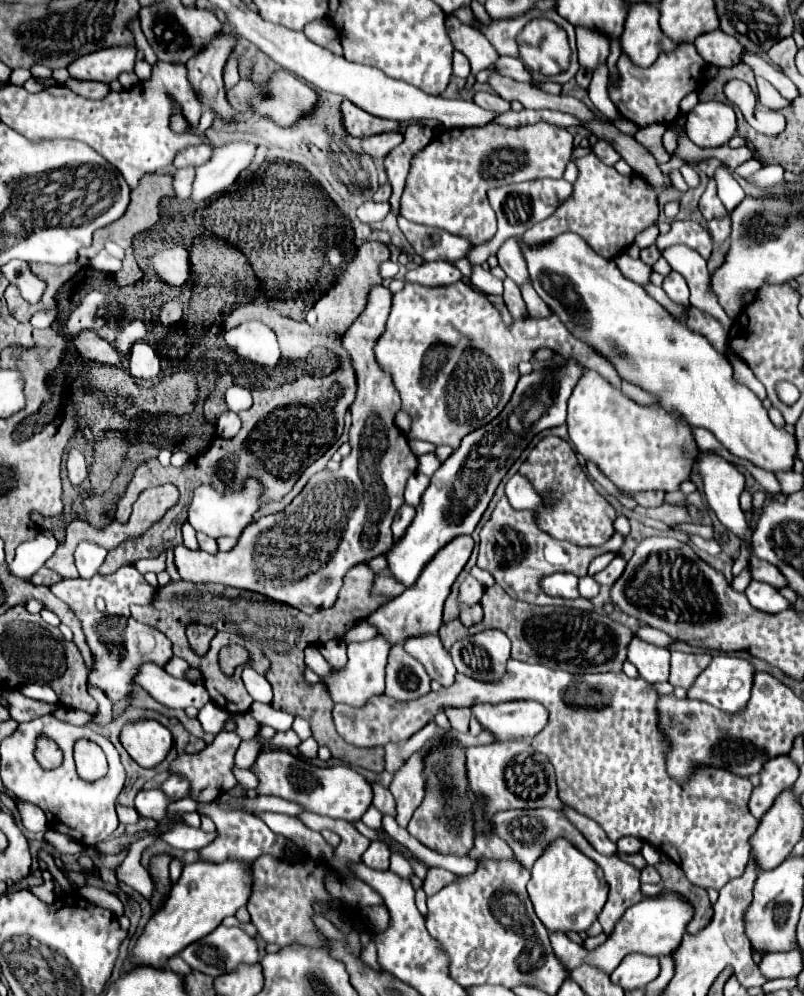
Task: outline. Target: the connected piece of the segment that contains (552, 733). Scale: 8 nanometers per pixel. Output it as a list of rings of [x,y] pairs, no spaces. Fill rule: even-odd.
[[[509,658],[509,664],[506,666],[506,672],[499,681],[496,682],[481,682],[481,680],[473,680],[465,674],[457,674],[455,678],[455,684],[451,688],[441,688],[437,692],[429,692],[417,700],[411,700],[411,702],[397,702],[397,700],[391,700],[387,696],[375,696],[369,700],[369,704],[365,708],[351,708],[351,706],[345,706],[345,704],[335,704],[333,708],[333,718],[335,718],[335,726],[337,726],[337,732],[341,734],[341,738],[353,746],[359,746],[359,748],[373,748],[373,746],[385,746],[389,742],[405,742],[409,740],[415,732],[419,732],[427,722],[431,722],[431,718],[439,712],[439,710],[445,710],[449,706],[455,706],[455,708],[471,708],[475,702],[489,702],[489,704],[498,704],[501,702],[509,702],[509,700],[537,700],[541,704],[545,704],[547,712],[549,712],[549,722],[547,726],[537,734],[533,736],[531,740],[531,746],[545,754],[549,758],[549,762],[553,764],[555,768],[555,776],[557,776],[557,788],[559,788],[559,796],[561,800],[575,808],[577,812],[593,818],[607,834],[609,834],[609,840],[617,842],[621,836],[627,836],[627,834],[633,834],[641,840],[647,840],[651,842],[653,846],[657,846],[657,850],[661,850],[663,854],[669,856],[671,862],[675,862],[679,868],[683,868],[685,876],[689,878],[691,884],[695,886],[701,886],[701,888],[715,888],[715,890],[721,890],[729,880],[733,878],[739,878],[743,872],[745,872],[745,866],[749,862],[749,836],[753,834],[753,830],[757,828],[757,820],[749,814],[749,808],[747,808],[747,802],[749,802],[749,796],[751,796],[751,782],[747,778],[741,778],[741,776],[733,776],[731,772],[725,772],[721,768],[699,768],[695,774],[693,774],[693,780],[689,780],[689,784],[683,784],[679,786],[677,782],[673,782],[667,772],[665,772],[665,738],[661,736],[659,728],[657,728],[657,692],[649,688],[649,684],[643,680],[643,678],[627,678],[623,672],[621,674],[569,674],[569,672],[563,672],[563,670],[551,670],[547,666],[541,666],[541,664],[525,664],[525,662],[517,662],[513,658]]]

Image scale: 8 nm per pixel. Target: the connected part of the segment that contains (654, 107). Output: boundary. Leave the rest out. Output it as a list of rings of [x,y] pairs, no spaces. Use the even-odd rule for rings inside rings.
[[[681,44],[675,52],[659,54],[659,58],[649,68],[639,68],[621,54],[617,68],[621,72],[621,82],[617,86],[609,84],[609,96],[615,102],[623,118],[631,120],[639,128],[649,124],[671,124],[679,114],[679,102],[691,90],[699,90],[705,82],[705,62],[697,54],[693,44]]]

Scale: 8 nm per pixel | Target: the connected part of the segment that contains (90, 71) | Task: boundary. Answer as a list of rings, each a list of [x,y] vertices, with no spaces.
[[[107,48],[81,56],[69,64],[69,76],[75,80],[101,80],[113,82],[121,72],[133,72],[135,48]]]

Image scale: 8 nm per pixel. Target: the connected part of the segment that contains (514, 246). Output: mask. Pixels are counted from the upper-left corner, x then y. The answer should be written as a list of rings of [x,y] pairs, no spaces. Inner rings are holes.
[[[509,238],[497,252],[499,258],[499,266],[505,270],[505,274],[521,288],[523,284],[529,282],[529,272],[527,272],[527,264],[523,260],[521,248],[517,238]]]

